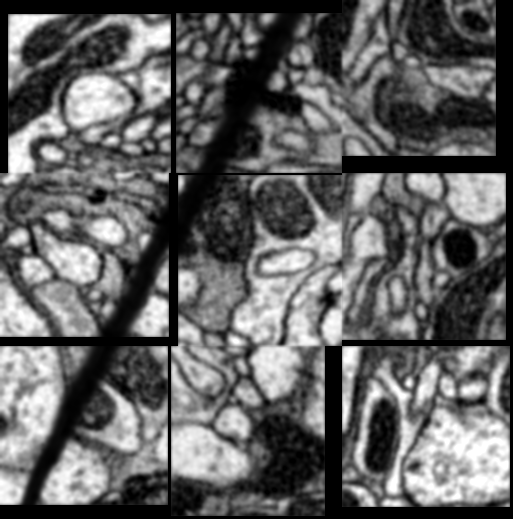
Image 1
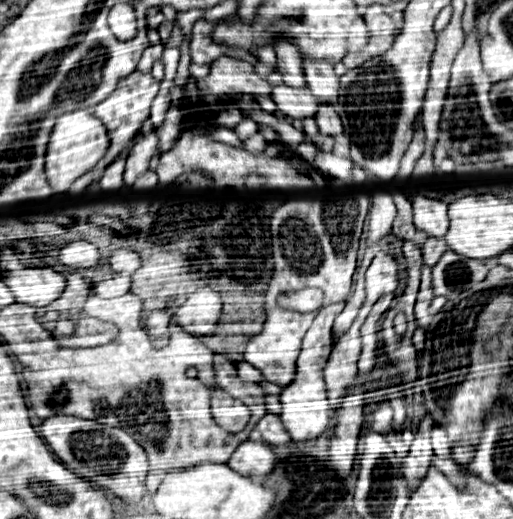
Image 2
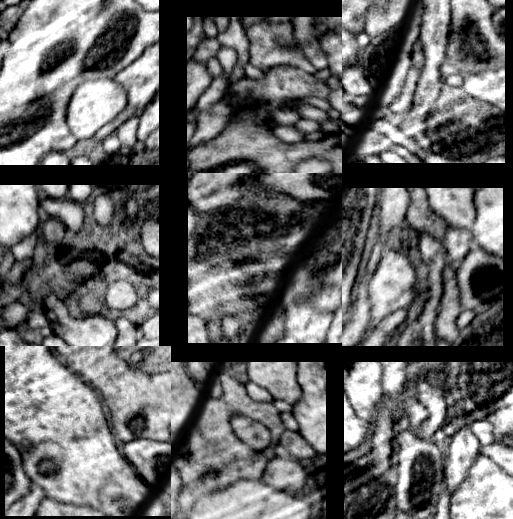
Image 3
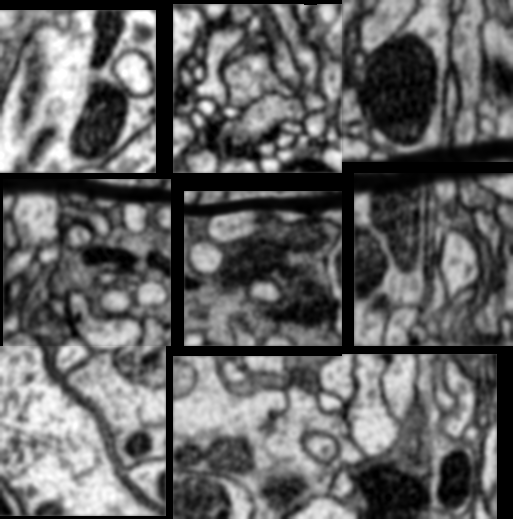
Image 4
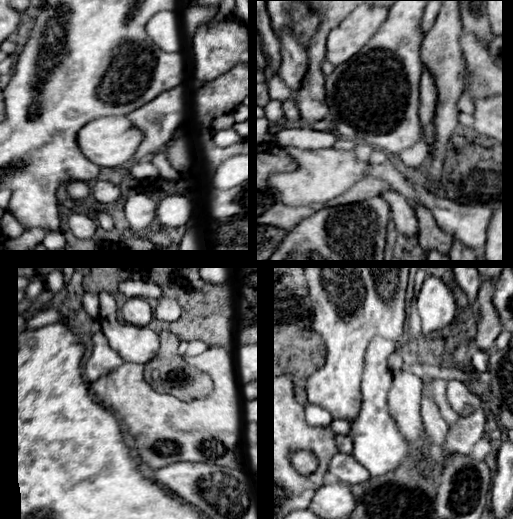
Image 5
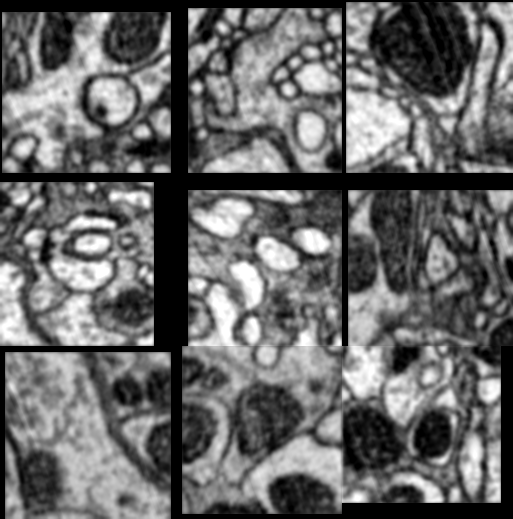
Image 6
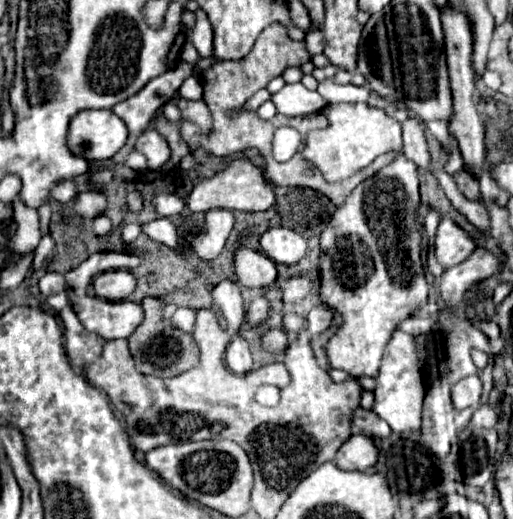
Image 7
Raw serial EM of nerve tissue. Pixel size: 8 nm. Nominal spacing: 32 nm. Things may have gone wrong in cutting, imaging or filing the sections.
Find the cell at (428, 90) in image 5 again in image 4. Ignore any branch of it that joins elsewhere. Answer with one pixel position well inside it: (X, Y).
(452, 91)

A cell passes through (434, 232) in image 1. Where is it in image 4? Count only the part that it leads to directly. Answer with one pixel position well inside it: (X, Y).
(510, 216)

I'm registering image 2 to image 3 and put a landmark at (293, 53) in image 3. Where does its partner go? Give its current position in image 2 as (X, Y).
(236, 44)

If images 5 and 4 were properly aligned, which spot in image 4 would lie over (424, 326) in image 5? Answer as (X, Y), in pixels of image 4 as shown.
(450, 287)

